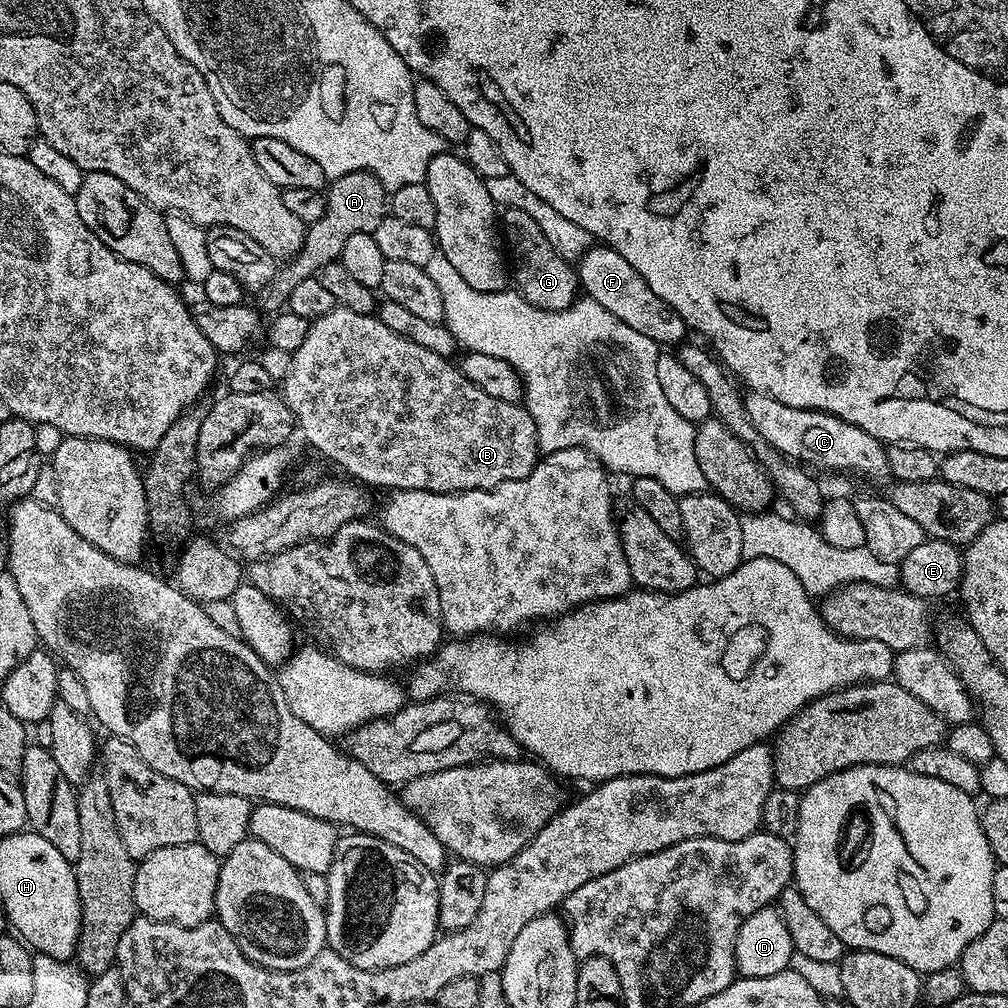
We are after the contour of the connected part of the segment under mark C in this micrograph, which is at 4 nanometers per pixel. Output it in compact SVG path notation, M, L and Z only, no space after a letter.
M749 391L744 396L744 406L746 414L750 414L750 422L754 422L754 430L758 430L758 434L762 434L762 438L766 438L770 446L774 446L788 459L797 461L812 470L825 468L828 472L853 472L854 475L865 476L868 480L889 479L885 445L878 438L866 434L866 430L850 422L842 422L828 412L819 412L813 408L786 406L786 402L778 402L778 398L768 396L765 392Z

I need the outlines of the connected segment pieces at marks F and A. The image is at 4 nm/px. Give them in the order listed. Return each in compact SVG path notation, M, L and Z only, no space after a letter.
M593 246L586 250L586 254L578 260L578 275L583 295L598 302L598 306L606 306L606 310L610 310L614 318L631 326L637 337L645 336L648 339L645 341L656 346L676 346L685 339L684 319L673 308L666 306L666 302L662 302L662 298L658 298L658 294L654 294L650 286L646 286L646 278L642 278L642 274L638 274L638 270L634 270L634 266L630 266L630 262L626 262L626 258L618 254L618 250L603 246Z
M369 172L342 174L326 188L325 213L317 221L309 223L304 233L304 242L291 260L277 267L276 292L284 292L290 298L299 284L306 278L317 275L321 268L339 261L342 246L353 234L374 234L378 226L390 214L390 192L382 181Z

